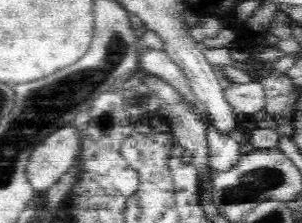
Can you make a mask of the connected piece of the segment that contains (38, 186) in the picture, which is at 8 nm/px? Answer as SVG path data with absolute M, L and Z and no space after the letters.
M73 123L65 124L38 144L26 166L26 177L38 194L56 184L74 164L81 150L80 133Z

